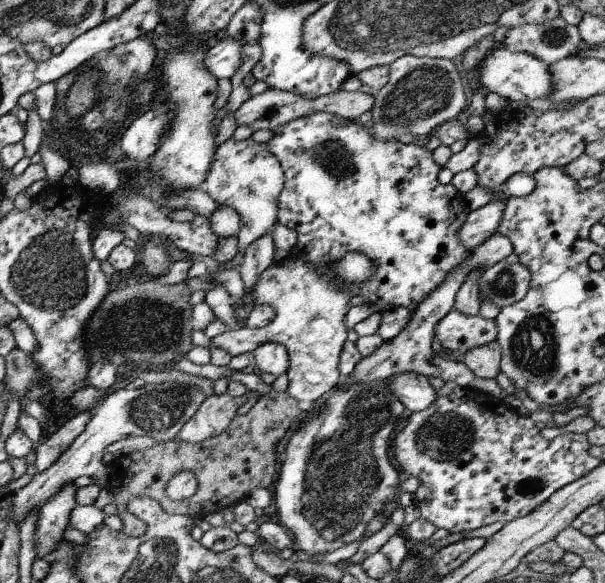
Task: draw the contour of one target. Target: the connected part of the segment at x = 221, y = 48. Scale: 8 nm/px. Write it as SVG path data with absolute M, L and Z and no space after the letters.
M231 35L222 36L212 40L210 48L203 57L203 67L218 79L230 79L243 62L243 54L240 54L243 43L239 39L233 39Z

